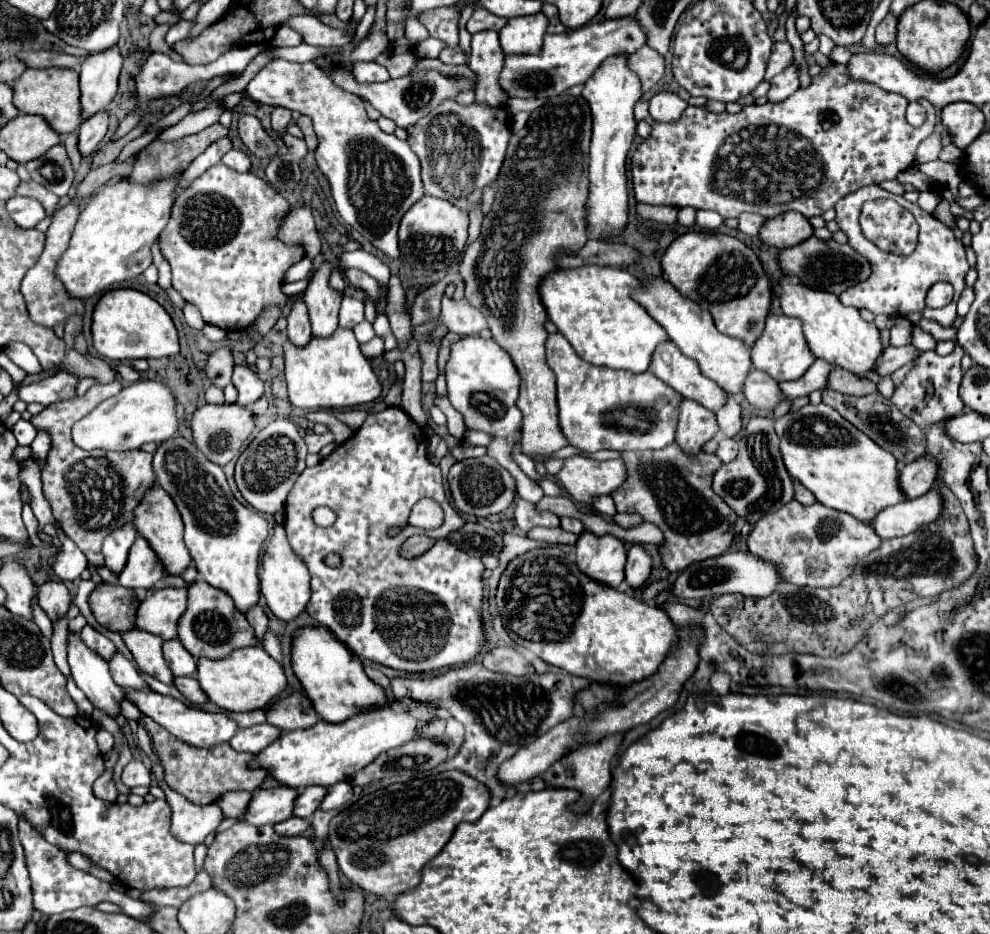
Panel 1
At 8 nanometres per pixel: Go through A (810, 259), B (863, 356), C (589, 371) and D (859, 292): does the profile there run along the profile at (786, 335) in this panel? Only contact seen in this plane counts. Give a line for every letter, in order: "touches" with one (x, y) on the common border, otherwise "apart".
A: apart
B: touches (803, 333)
C: apart
D: apart

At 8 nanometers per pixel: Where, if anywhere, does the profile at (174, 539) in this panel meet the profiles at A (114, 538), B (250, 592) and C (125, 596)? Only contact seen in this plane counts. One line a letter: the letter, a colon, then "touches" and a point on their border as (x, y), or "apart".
A: touches (135, 527)
B: touches (181, 519)
C: apart

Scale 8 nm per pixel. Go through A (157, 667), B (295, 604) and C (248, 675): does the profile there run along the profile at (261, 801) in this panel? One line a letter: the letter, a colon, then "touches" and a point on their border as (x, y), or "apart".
A: apart
B: apart
C: apart

